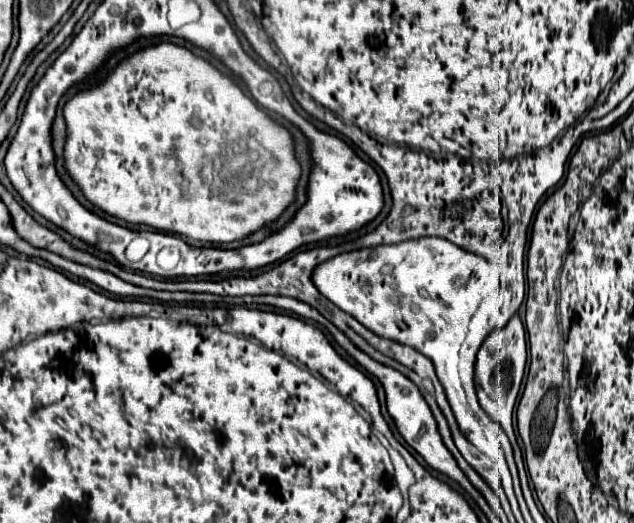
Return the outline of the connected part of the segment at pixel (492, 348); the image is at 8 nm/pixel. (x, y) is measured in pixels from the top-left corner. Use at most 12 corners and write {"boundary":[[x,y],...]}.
{"boundary":[[520,317],[492,331],[476,357],[482,409],[520,457],[512,415],[526,367]]}

